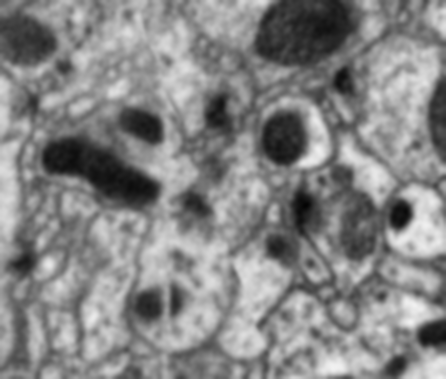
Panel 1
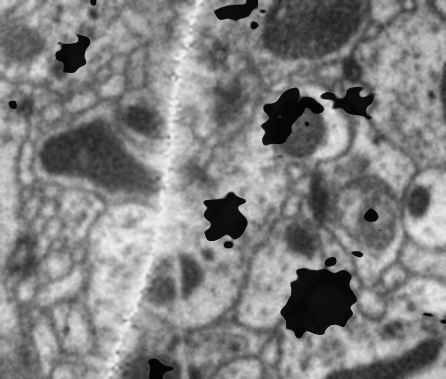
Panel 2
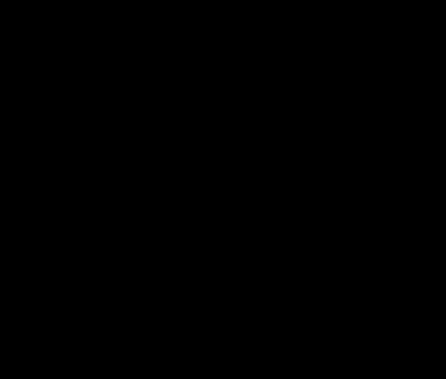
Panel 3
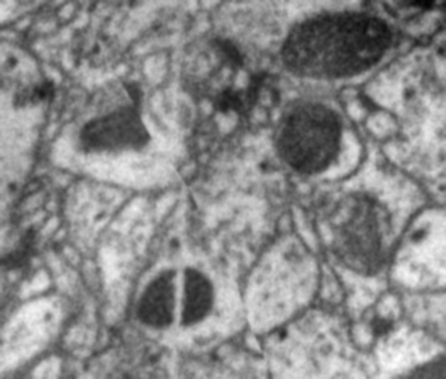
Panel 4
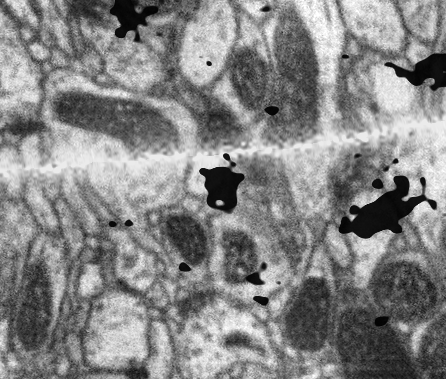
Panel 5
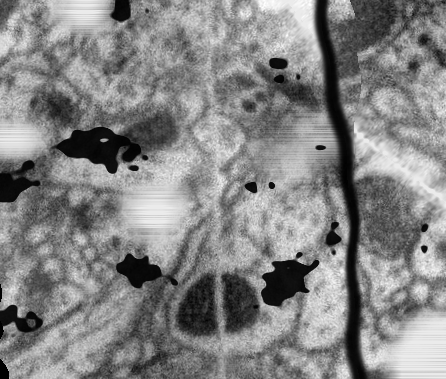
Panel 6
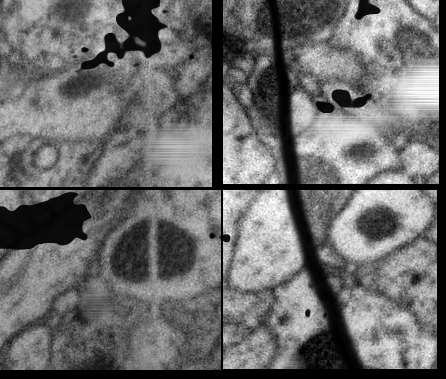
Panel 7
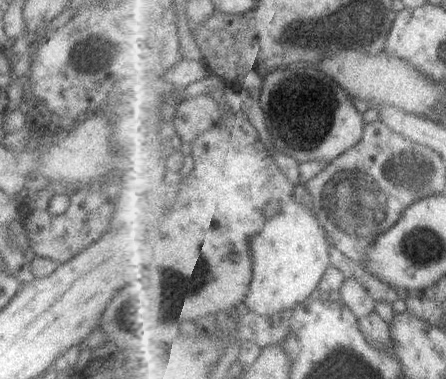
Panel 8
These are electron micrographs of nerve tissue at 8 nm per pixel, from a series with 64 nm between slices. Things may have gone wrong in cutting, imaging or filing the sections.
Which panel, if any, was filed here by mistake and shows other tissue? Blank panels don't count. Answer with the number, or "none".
5

